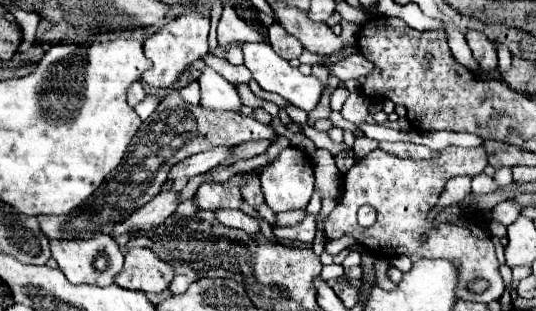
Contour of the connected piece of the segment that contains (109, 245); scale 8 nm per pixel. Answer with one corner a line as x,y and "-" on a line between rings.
98,235
94,239
82,239
82,241
50,241
52,247
52,257
56,259
58,267
66,275
66,279
74,285
80,283
90,283
90,285
100,285
106,287
114,283
114,275
122,269
124,255
116,241
110,235

